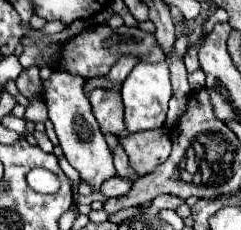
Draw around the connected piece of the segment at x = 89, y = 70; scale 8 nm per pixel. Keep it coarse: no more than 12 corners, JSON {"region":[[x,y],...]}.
{"region":[[107,24],[65,44],[59,68],[105,76],[123,54],[165,58],[153,32]]}

